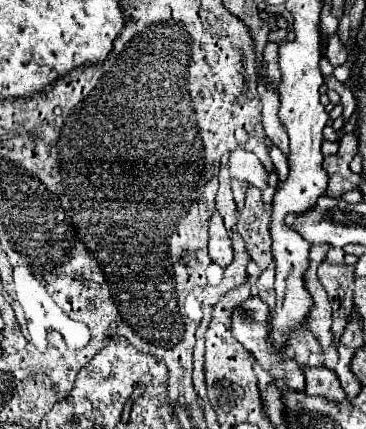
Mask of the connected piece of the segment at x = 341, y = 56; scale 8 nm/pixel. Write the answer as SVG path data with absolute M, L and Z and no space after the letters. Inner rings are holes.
M334 32L328 36L328 48L326 48L326 58L334 64L334 66L340 66L346 62L348 58L348 50L344 50L346 46L342 44L340 36Z

